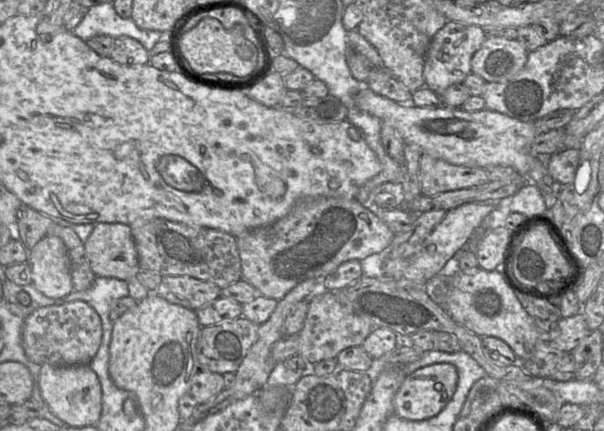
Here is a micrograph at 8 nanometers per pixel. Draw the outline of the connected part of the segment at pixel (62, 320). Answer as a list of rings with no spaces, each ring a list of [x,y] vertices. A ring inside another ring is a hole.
[[[81,300],[40,307],[26,317],[22,327],[25,354],[29,360],[39,365],[89,364],[95,357],[101,340],[101,318],[93,307]]]

